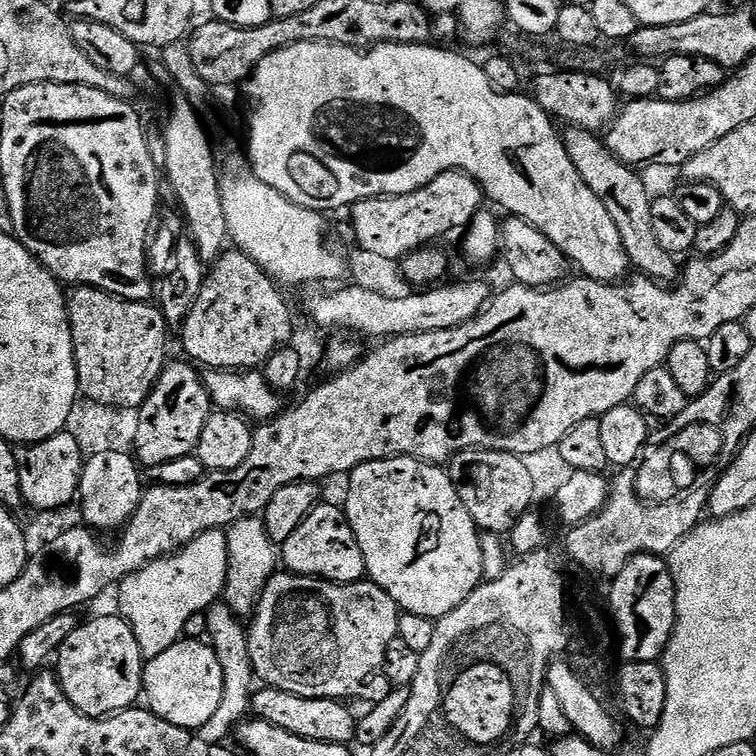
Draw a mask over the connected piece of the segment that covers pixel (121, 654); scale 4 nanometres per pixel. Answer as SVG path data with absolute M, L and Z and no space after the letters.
M113 614L113 616L96 616L93 620L85 619L76 629L74 634L70 634L70 638L66 638L66 642L62 642L62 646L58 649L58 657L60 656L60 661L57 662L55 671L58 673L58 679L60 685L62 686L66 698L70 698L70 702L73 706L80 712L85 712L87 716L94 716L97 718L107 718L117 712L123 712L125 710L131 709L132 704L136 699L140 700L142 696L142 686L143 686L143 670L145 666L144 655L142 650L138 646L138 638L134 634L134 630L125 621L123 616L119 614Z

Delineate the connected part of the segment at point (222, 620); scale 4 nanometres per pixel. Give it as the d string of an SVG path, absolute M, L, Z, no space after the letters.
M217 602L205 612L207 618L207 637L213 650L218 656L224 676L224 688L220 706L206 724L197 730L197 735L207 745L225 743L235 731L235 728L247 717L254 694L253 682L256 675L253 670L252 659L249 656L247 631L241 619L225 602Z

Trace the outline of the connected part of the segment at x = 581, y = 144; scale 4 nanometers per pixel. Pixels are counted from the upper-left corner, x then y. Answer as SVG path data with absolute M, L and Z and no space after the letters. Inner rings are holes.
M583 130L569 131L564 145L570 154L570 162L574 162L574 170L582 174L582 182L598 194L598 202L606 206L610 218L614 218L614 226L618 226L618 234L622 237L622 246L628 255L628 263L641 276L668 286L681 275L682 268L673 253L662 250L658 237L654 234L654 225L650 219L653 197L648 196L648 188L640 181L640 176L631 164L624 164L612 151L603 139L593 133ZM600 139L600 140L596 140Z

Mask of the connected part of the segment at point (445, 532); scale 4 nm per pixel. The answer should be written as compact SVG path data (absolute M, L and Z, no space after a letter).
M392 456L389 460L371 460L358 466L350 473L347 480L348 501L343 501L342 507L348 516L349 526L354 530L354 538L358 538L358 550L362 550L367 579L382 590L386 590L386 594L390 594L390 598L396 603L396 607L400 609L401 613L420 615L424 619L435 622L441 620L446 614L450 614L450 610L462 606L462 602L466 602L466 598L470 598L470 594L475 588L480 587L484 580L484 574L479 531L474 518L470 518L466 506L462 506L462 498L458 498L458 490L443 467L428 464L425 460L415 460L409 456Z

